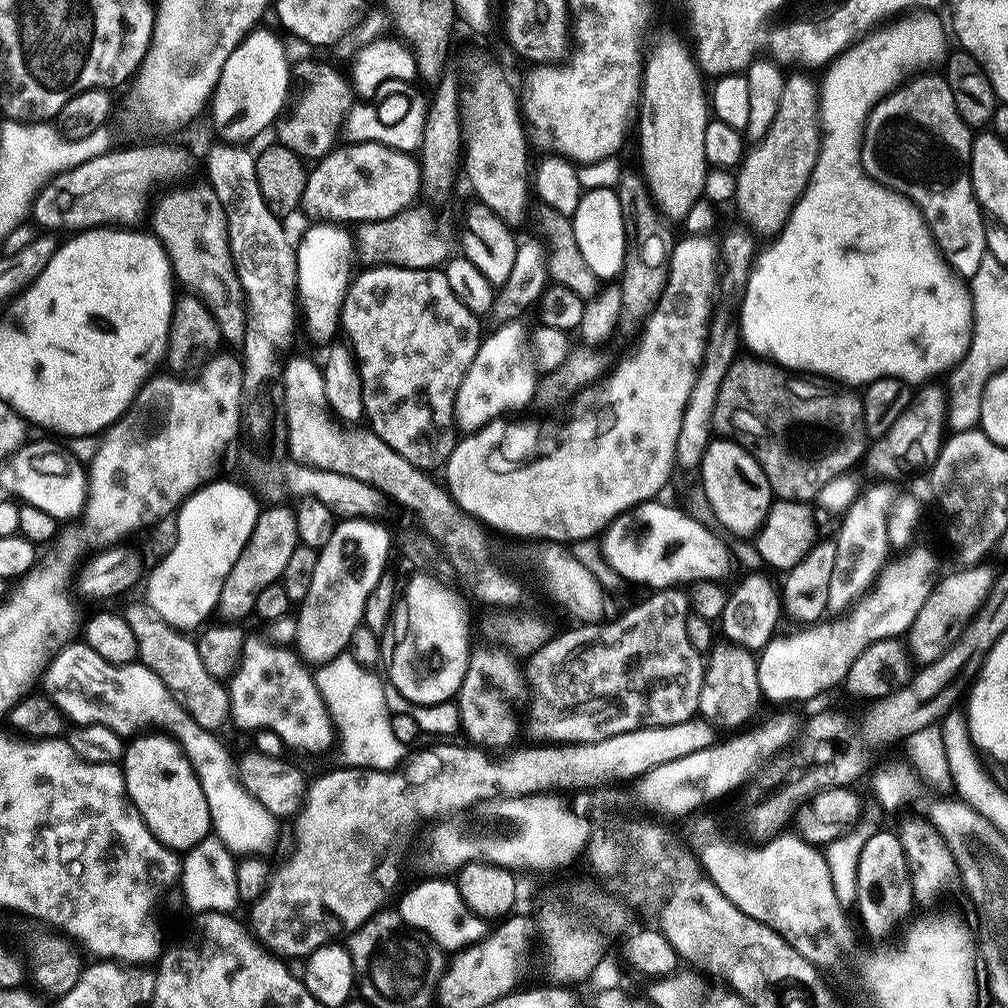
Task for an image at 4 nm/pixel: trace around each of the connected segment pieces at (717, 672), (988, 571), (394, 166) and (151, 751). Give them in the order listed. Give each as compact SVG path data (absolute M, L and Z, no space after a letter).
M725 643L713 647L706 660L699 715L713 729L740 730L748 719L759 710L762 697L756 670L757 657L745 648Z
M988 562L965 567L935 581L922 604L915 609L915 616L906 632L906 643L911 655L921 665L932 664L955 642L976 612L983 607L998 575Z
M344 142L311 165L302 208L317 221L335 222L341 226L356 226L361 222L388 219L398 214L404 208L411 207L417 199L415 196L419 197L421 192L420 162L415 155L399 152L385 144Z
M168 734L144 735L137 735L131 741L133 744L125 747L122 757L128 797L142 814L149 830L165 846L173 850L193 848L209 839L212 832L210 806L206 802L206 794L202 794L200 779L179 741Z

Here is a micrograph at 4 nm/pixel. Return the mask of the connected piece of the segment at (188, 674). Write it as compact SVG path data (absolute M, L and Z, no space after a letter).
M147 603L128 604L122 608L124 621L134 630L134 638L138 642L139 663L158 674L162 682L172 691L173 696L188 711L190 718L198 722L207 732L215 733L225 723L229 723L228 690L217 677L202 666L202 658L196 649L196 640L179 628L172 628Z

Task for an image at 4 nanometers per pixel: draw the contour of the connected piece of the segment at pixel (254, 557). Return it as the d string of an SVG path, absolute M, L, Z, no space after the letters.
M276 502L265 507L254 526L254 534L250 534L250 542L242 550L238 562L226 574L226 582L222 582L219 615L227 621L240 622L243 616L251 617L256 611L258 596L266 586L277 583L287 573L290 554L294 554L300 544L296 513L287 503Z

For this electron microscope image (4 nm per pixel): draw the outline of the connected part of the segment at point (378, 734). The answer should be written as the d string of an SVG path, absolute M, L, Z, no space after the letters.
M351 654L335 656L315 669L316 685L326 702L328 712L344 750L345 765L354 768L399 769L406 760L406 745L394 736L392 716L385 685L371 667L362 665Z

